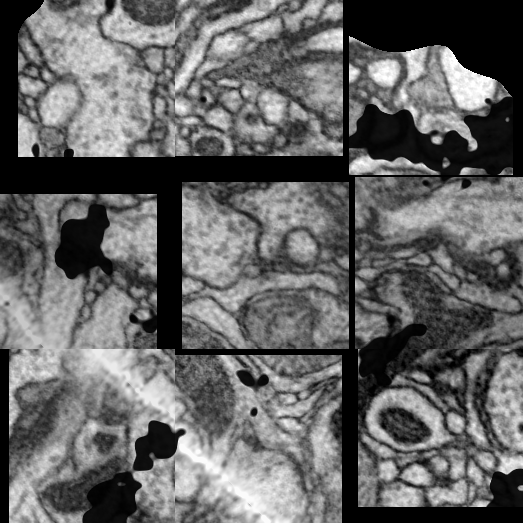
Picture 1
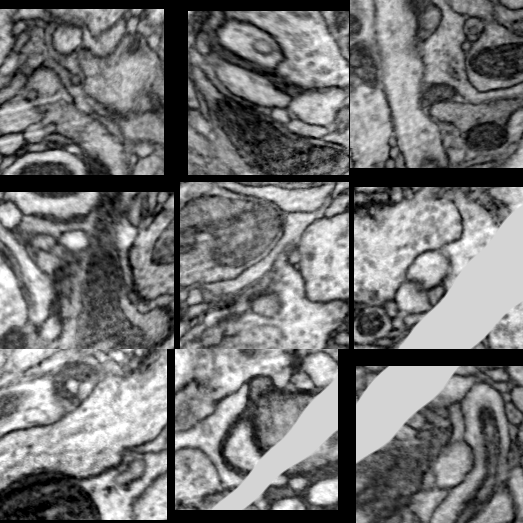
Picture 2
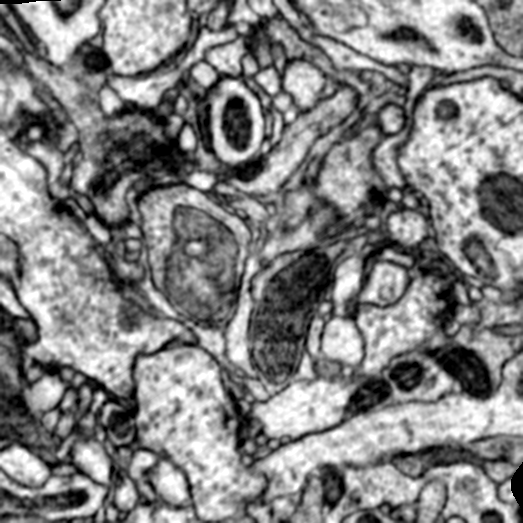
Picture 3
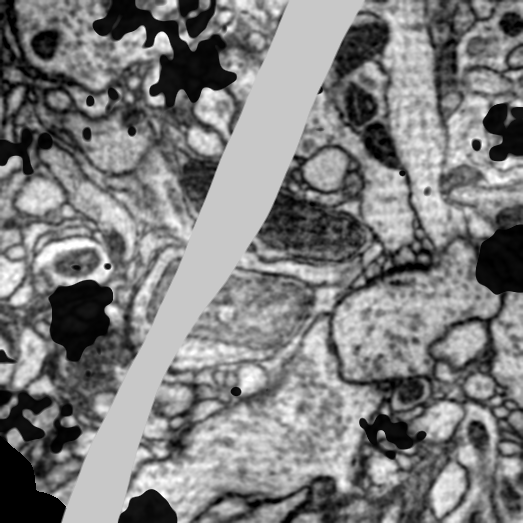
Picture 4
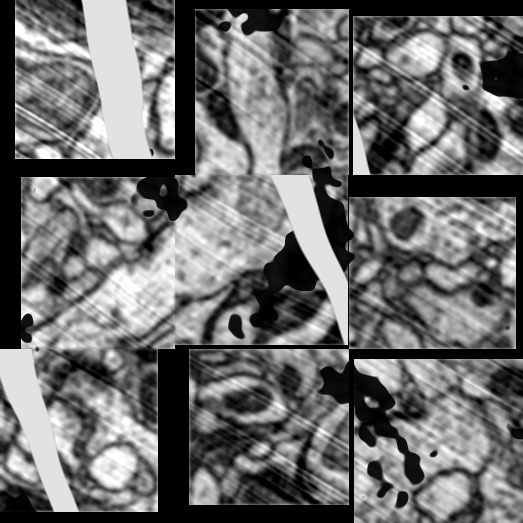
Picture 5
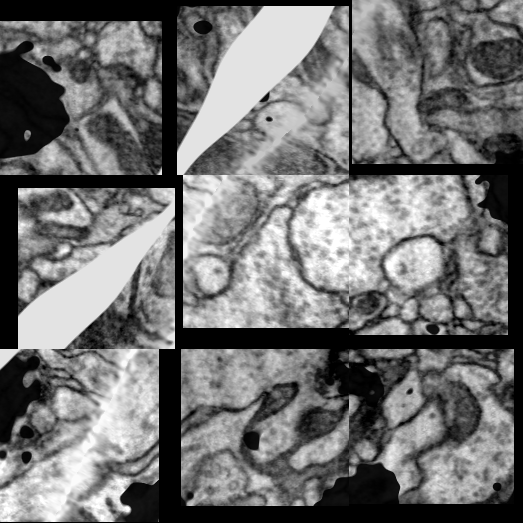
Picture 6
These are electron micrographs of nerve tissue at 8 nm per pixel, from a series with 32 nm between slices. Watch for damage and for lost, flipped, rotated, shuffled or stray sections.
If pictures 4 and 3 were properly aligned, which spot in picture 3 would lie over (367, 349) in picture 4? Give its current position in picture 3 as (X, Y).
(164, 381)

